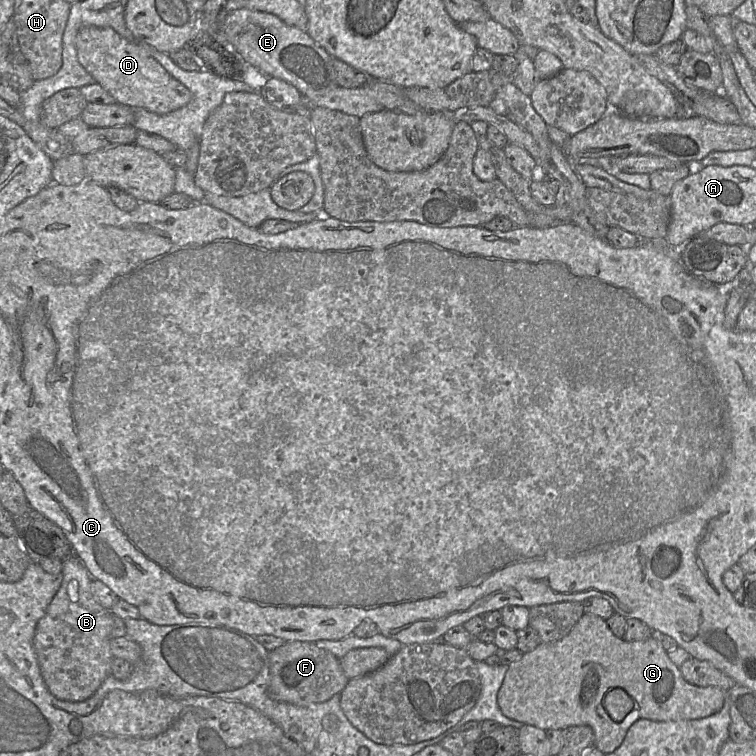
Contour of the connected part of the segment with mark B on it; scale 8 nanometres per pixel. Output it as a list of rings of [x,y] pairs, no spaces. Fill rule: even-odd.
[[[75,555],[63,561],[61,573],[61,586],[37,624],[33,646],[49,691],[62,700],[83,701],[112,674],[114,656],[110,641],[114,615],[94,598],[91,592],[93,579]]]

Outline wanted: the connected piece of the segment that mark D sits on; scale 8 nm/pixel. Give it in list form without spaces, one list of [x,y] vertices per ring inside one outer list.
[[[82,27],[75,38],[77,58],[83,68],[111,96],[131,108],[167,114],[187,105],[191,92],[173,78],[139,43],[127,40],[109,27]]]

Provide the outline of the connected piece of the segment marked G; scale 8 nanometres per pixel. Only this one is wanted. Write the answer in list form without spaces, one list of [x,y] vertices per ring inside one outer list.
[[[583,614],[571,631],[562,639],[541,643],[534,650],[524,653],[520,660],[509,665],[503,683],[497,694],[497,703],[501,712],[509,719],[516,720],[524,725],[531,725],[546,730],[564,730],[570,726],[589,726],[594,732],[594,746],[604,754],[614,752],[623,742],[630,726],[639,719],[653,721],[693,720],[701,719],[718,713],[725,702],[725,691],[719,687],[701,687],[689,683],[682,675],[680,668],[668,657],[668,652],[660,642],[652,637],[646,640],[626,641],[616,637],[609,629],[606,620],[593,614]]]

